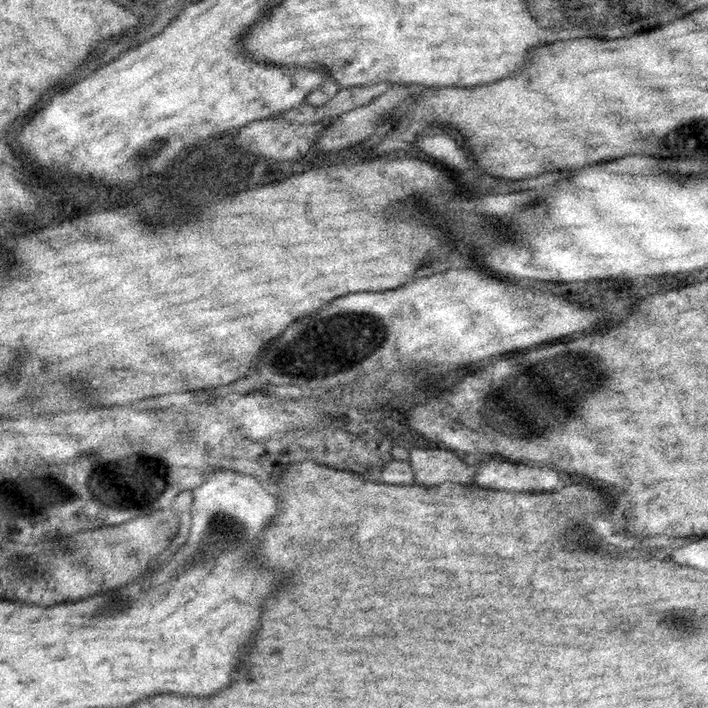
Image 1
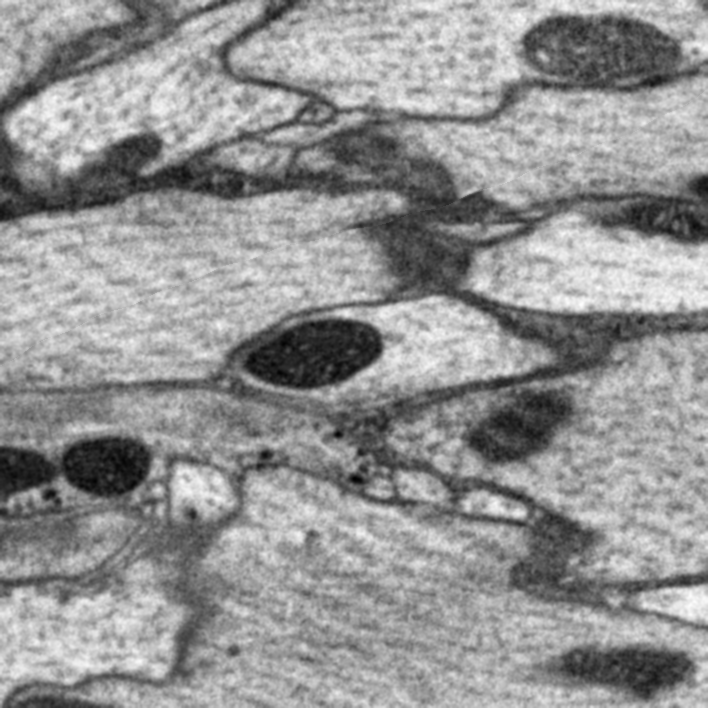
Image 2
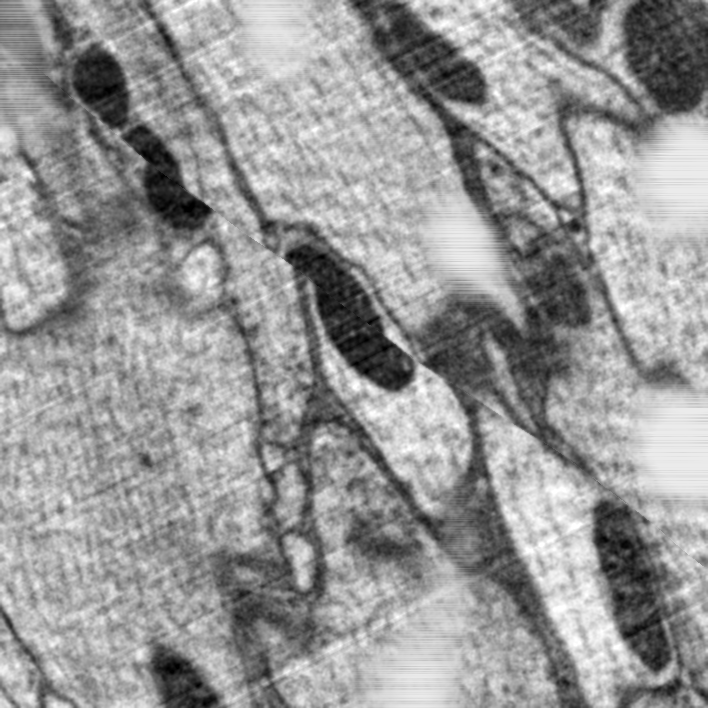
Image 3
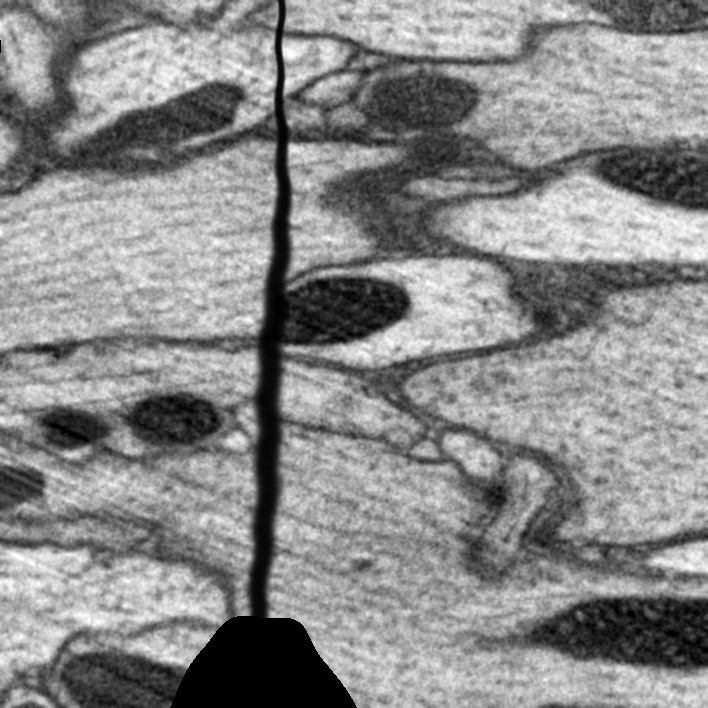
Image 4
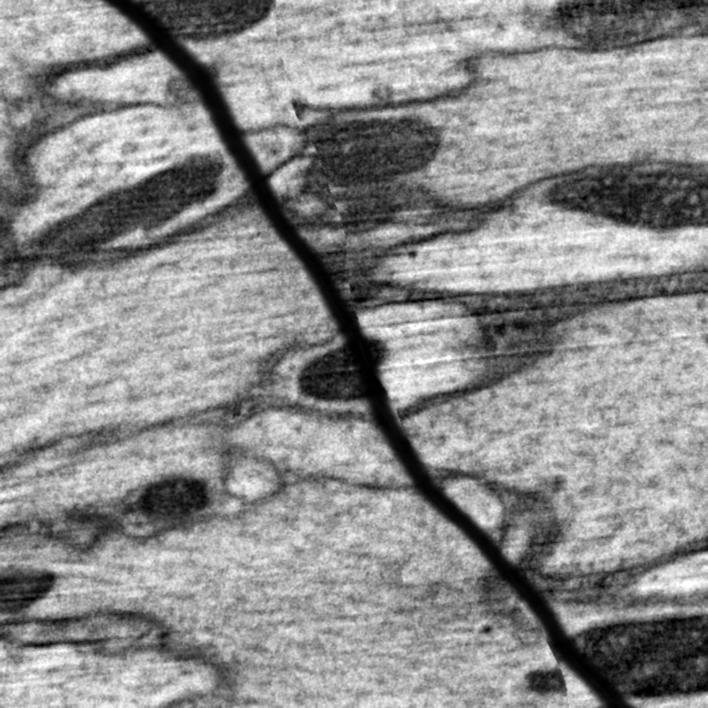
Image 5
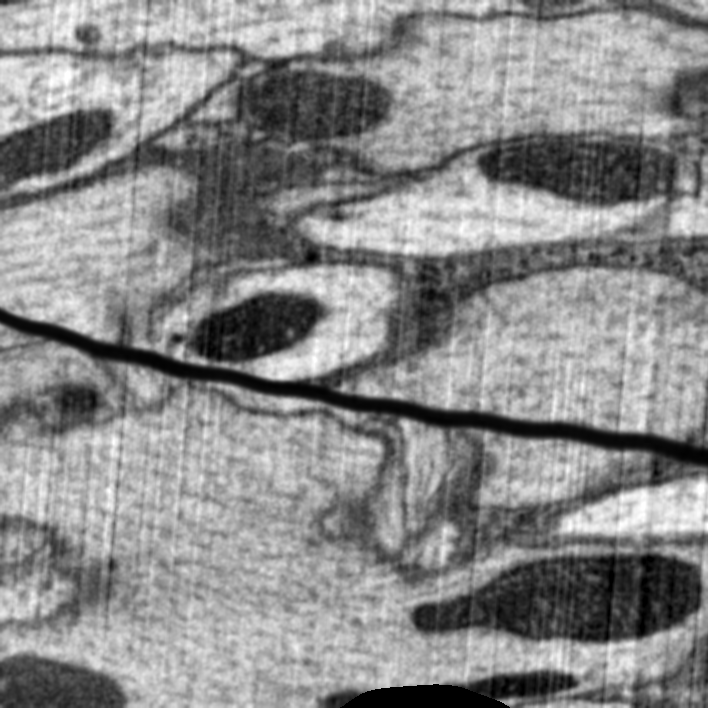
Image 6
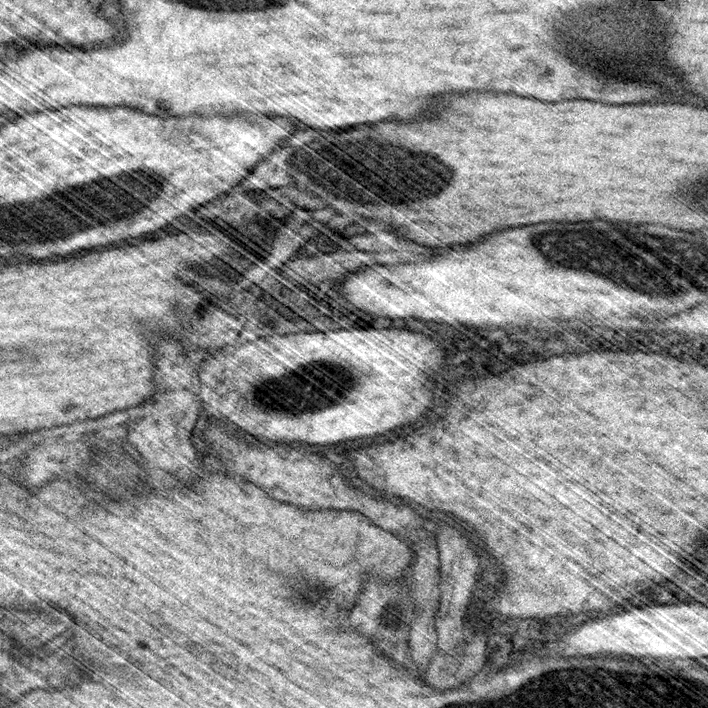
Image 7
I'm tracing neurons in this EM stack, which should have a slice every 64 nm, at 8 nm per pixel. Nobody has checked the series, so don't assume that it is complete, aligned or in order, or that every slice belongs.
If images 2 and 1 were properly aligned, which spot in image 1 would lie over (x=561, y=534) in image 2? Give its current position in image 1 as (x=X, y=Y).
(x=588, y=498)

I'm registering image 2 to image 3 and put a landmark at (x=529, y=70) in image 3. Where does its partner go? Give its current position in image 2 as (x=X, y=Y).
(x=153, y=87)

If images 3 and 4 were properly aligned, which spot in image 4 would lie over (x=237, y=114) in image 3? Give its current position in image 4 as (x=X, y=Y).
(x=157, y=317)

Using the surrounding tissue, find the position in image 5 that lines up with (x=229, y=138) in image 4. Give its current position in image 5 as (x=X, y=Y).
(x=216, y=208)

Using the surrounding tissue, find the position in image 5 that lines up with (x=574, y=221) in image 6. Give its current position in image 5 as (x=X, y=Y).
(x=633, y=252)

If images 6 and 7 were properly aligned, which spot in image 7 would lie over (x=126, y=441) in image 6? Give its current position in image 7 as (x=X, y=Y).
(x=162, y=531)

